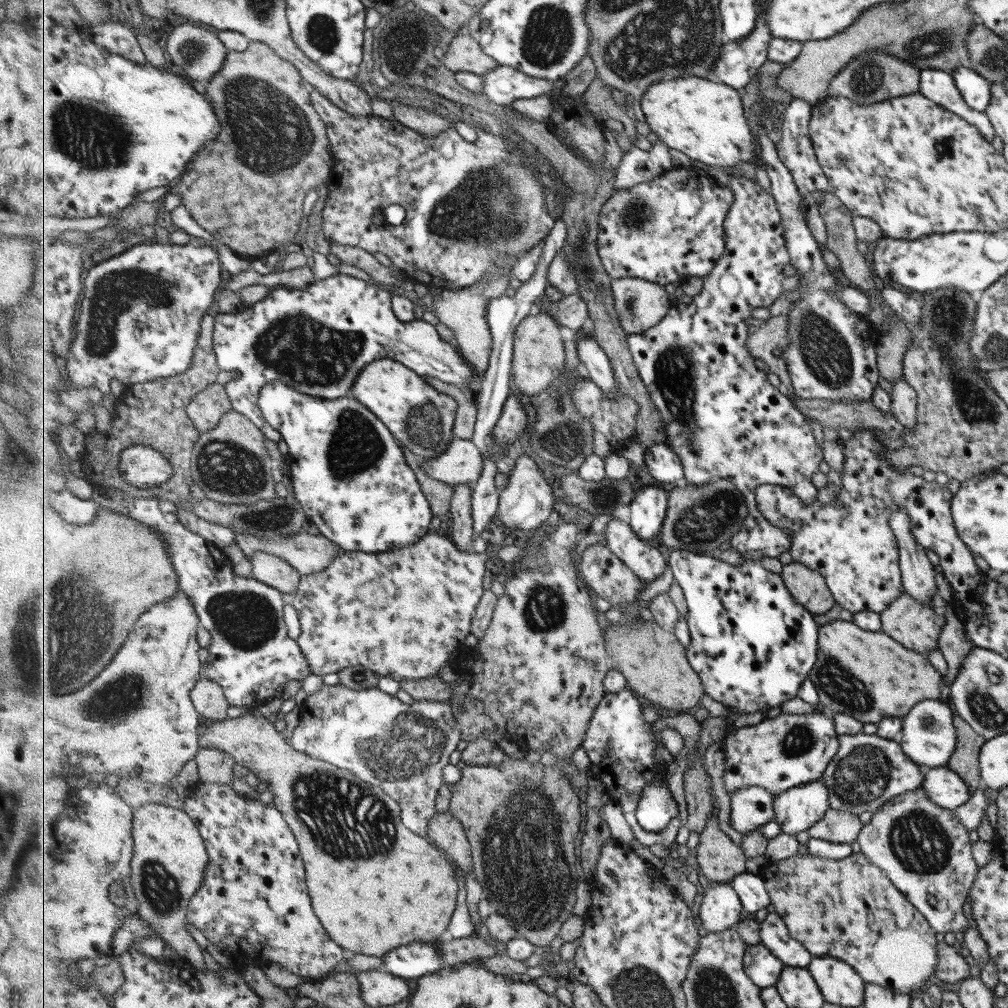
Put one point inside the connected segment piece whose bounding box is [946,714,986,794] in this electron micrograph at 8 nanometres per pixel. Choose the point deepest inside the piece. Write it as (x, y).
(964, 761)

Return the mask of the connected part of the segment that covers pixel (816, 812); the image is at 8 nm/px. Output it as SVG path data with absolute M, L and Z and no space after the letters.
M820 780L809 782L808 785L793 787L792 789L786 790L784 793L776 795L775 821L781 823L783 832L795 835L797 832L801 832L801 830L806 831L813 823L819 821L828 809L828 787Z

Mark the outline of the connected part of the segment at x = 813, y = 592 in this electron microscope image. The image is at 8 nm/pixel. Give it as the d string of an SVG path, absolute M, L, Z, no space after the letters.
M792 561L783 566L781 576L793 597L811 614L825 614L835 605L825 578L799 561Z

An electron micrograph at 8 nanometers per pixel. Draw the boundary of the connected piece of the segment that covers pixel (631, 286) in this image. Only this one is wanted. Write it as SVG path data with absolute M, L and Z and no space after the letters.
M641 278L613 279L621 324L628 334L642 333L665 319L674 302L661 284Z

